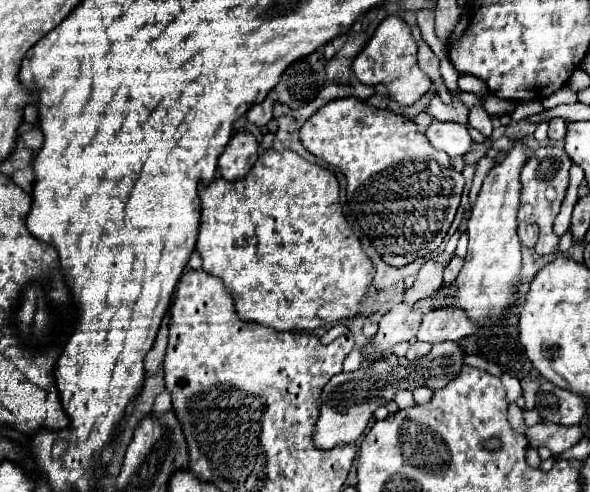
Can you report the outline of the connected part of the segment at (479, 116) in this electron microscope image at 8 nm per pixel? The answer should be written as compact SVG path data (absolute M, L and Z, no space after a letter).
M481 103L473 105L473 109L471 109L471 115L469 115L469 127L475 127L475 129L479 129L485 137L491 137L491 131L493 131L491 117L489 117L489 113L483 109Z

